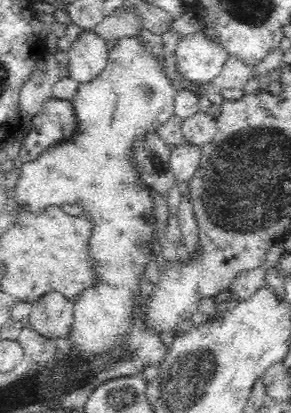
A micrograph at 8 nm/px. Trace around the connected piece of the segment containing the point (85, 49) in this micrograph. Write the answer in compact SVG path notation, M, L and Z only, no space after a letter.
M83 30L72 42L67 51L69 76L81 83L97 78L107 66L110 49L95 30Z

